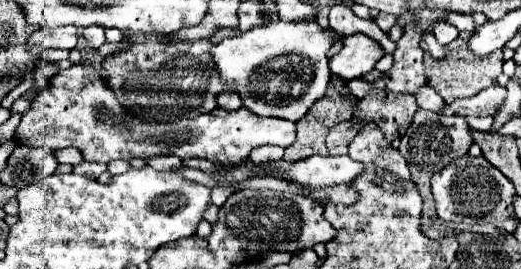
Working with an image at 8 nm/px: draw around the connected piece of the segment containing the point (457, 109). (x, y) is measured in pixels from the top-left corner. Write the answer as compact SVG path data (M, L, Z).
M491 84L489 88L481 90L475 96L455 100L447 104L445 114L457 114L465 118L485 118L485 116L495 116L499 108L503 106L505 100L505 88L499 84Z

